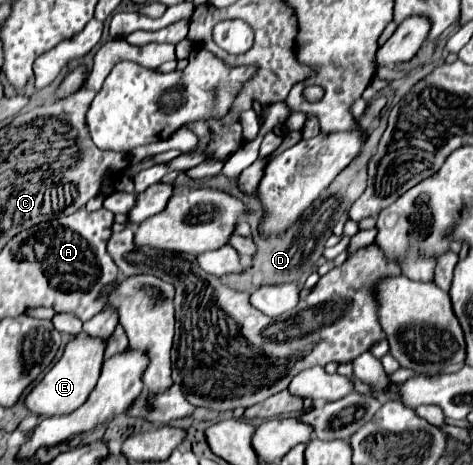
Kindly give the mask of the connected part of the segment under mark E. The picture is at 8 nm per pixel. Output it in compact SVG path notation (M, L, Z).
M90 337L72 339L66 345L60 361L26 395L24 399L26 409L38 417L54 417L54 415L68 415L70 411L76 411L80 405L84 405L90 391L94 389L94 383L98 381L100 367L104 361L104 347L106 345L100 339L90 339Z

